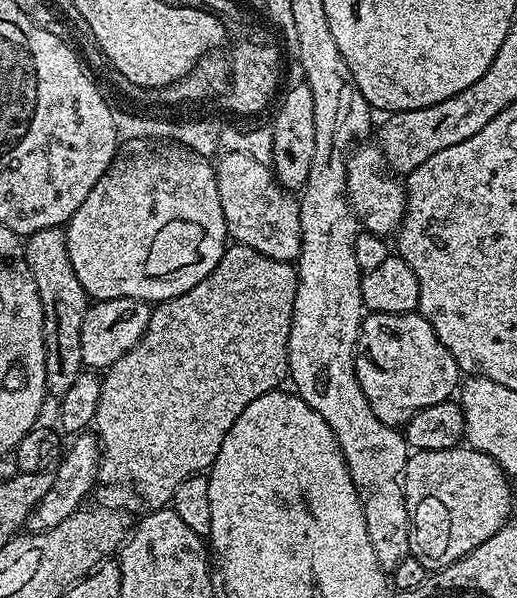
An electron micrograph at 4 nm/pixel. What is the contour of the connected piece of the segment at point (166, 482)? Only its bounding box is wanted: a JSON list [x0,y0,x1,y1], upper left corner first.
[93,242,298,509]

